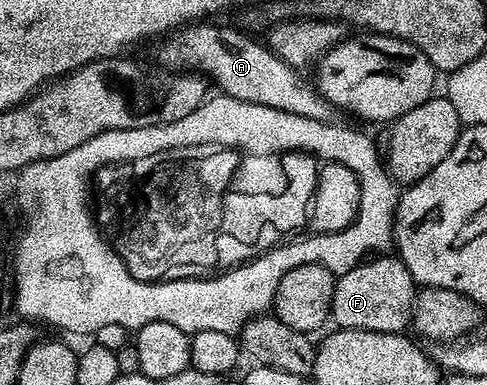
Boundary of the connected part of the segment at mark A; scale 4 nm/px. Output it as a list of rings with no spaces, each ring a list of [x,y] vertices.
[[[195,22],[168,35],[162,41],[163,49],[159,52],[160,58],[168,64],[164,65],[171,70],[198,70],[206,74],[213,84],[215,79],[219,87],[216,89],[224,96],[248,100],[251,104],[264,104],[273,110],[313,118],[323,124],[332,123],[336,119],[335,105],[322,96],[308,77],[308,81],[303,77],[304,73],[300,69],[285,63],[266,43],[259,41],[258,44],[231,28],[218,28],[211,23],[215,22]]]

